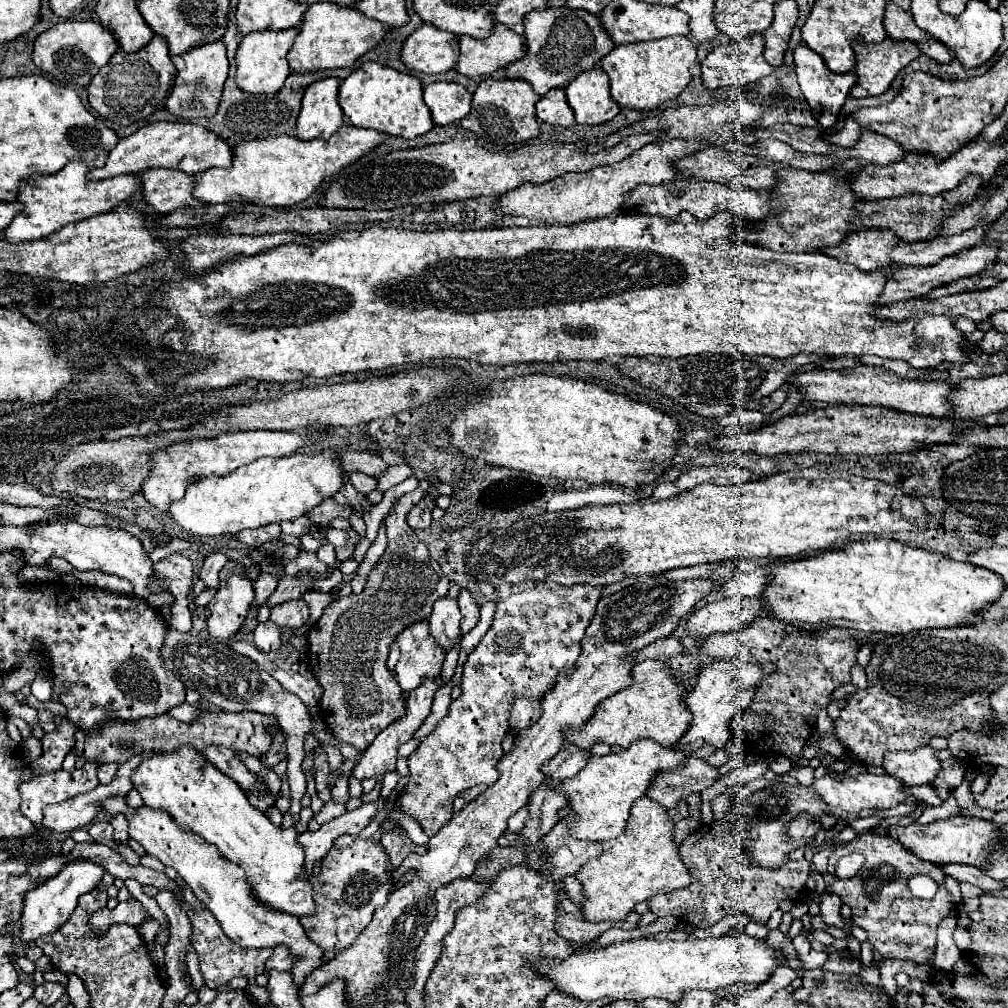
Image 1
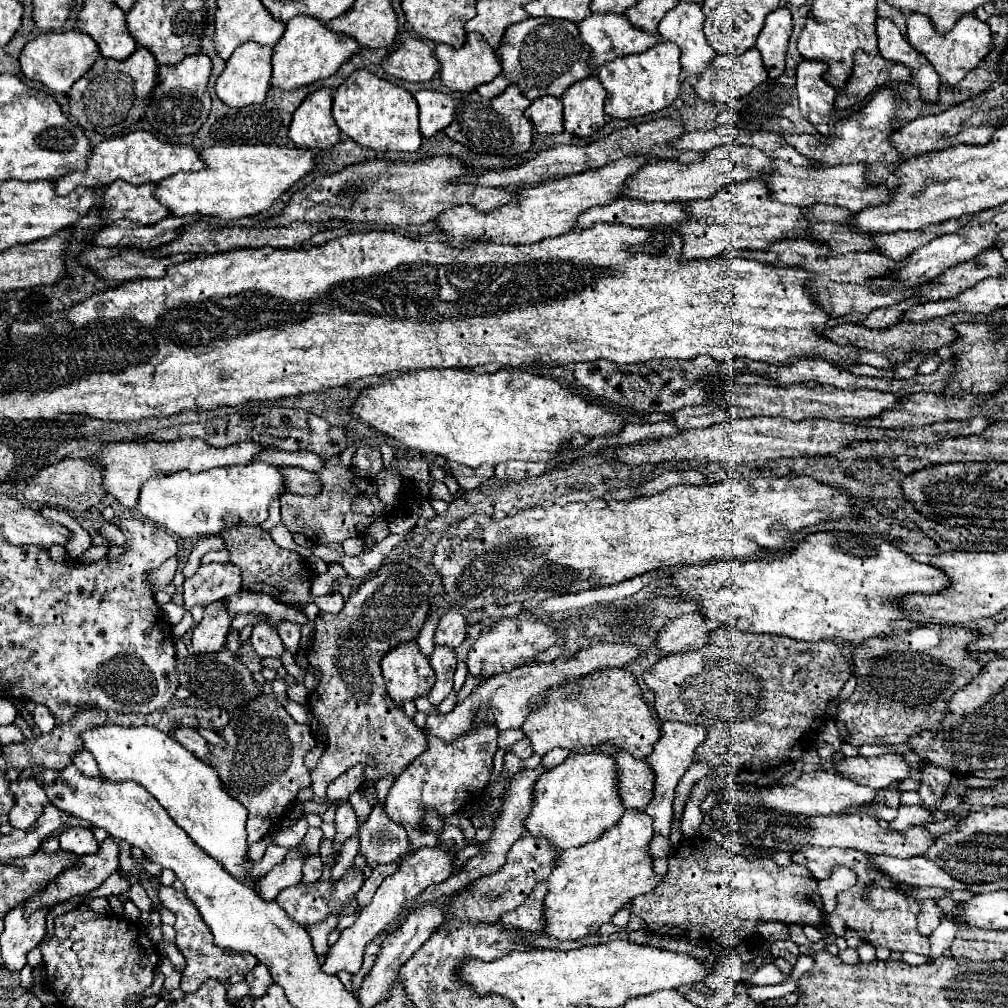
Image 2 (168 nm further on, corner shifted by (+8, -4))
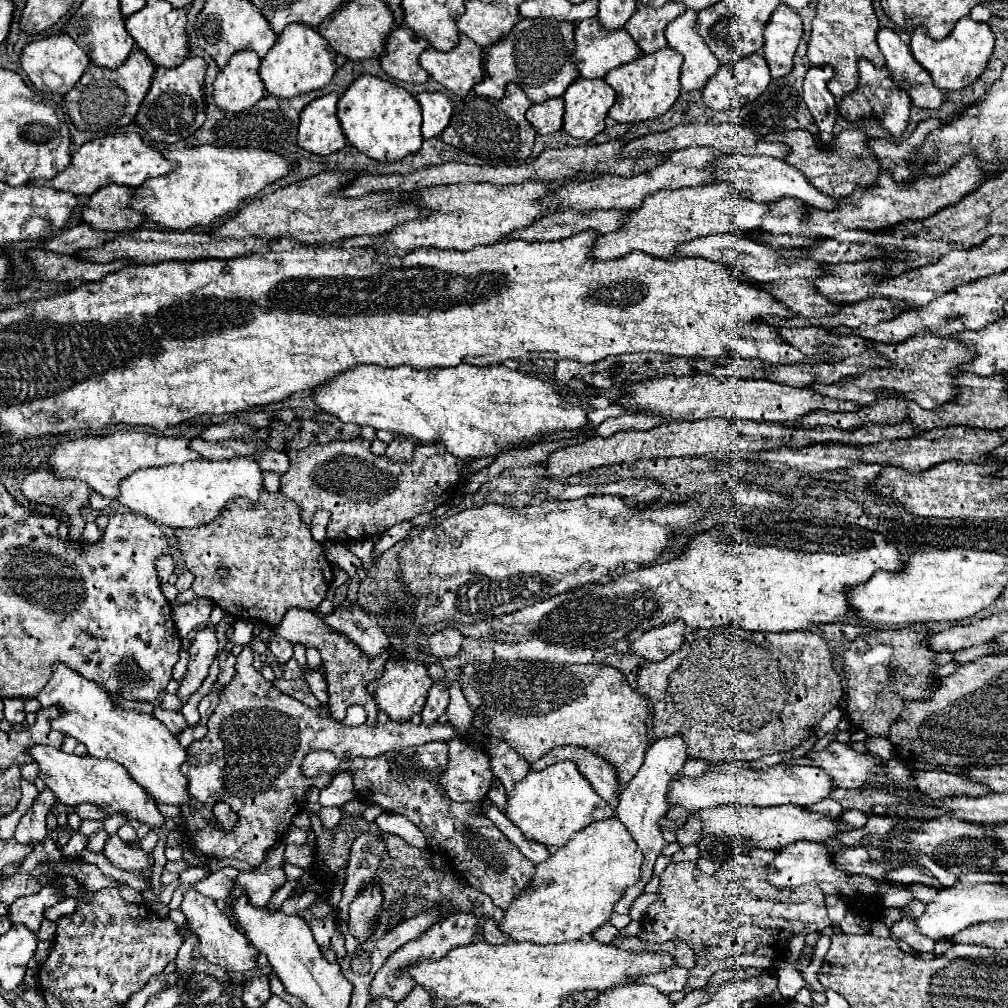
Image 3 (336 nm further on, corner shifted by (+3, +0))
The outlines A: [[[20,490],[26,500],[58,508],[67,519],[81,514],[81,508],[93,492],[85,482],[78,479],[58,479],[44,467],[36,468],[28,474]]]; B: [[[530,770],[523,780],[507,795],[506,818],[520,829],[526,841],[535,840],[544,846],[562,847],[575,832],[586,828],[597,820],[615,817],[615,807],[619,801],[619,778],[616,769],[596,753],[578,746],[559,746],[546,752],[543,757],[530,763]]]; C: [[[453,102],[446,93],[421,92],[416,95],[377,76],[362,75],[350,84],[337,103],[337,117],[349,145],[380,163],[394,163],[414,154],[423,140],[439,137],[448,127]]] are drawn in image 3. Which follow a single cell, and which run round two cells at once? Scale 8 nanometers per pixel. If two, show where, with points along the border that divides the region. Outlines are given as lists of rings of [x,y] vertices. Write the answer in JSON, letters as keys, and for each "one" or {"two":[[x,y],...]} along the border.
{"A":"one","B":{"two":[[531,771],[542,769],[551,763],[563,759],[570,760],[591,787],[613,808]]},"C":{"two":[[415,95],[415,100],[421,113],[420,130],[423,139]]}}

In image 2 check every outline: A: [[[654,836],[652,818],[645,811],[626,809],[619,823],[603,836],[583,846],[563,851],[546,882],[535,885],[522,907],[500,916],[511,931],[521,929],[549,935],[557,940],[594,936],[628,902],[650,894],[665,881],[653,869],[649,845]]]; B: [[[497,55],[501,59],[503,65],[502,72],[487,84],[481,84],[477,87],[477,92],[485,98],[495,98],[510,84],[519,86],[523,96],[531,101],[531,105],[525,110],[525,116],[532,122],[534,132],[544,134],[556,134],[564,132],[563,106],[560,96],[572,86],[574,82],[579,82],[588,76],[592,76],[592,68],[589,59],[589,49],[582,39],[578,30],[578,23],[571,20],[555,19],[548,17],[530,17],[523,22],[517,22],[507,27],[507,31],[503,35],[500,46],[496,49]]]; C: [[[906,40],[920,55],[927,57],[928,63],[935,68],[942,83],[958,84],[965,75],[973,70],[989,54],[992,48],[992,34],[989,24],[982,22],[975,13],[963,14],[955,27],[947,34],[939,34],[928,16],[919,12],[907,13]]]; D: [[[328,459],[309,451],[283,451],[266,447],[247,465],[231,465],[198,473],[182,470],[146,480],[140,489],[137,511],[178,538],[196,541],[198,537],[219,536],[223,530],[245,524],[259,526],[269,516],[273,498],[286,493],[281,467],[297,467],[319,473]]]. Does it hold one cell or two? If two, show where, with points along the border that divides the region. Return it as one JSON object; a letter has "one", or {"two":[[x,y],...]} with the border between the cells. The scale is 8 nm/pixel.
{"A":{"two":[[546,882],[548,889],[544,897],[544,931],[546,934]]},"B":{"two":[[559,98],[547,94],[531,101]]},"C":"one","D":{"two":[[256,459],[259,458],[262,461],[266,461],[279,469]]}}

